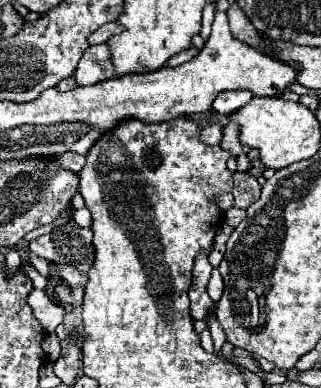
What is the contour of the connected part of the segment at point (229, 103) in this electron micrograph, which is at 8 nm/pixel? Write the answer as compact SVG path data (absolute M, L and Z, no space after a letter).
M236 89L236 91L224 91L216 97L216 101L212 103L214 111L218 111L220 115L232 115L236 113L240 107L244 107L254 95L246 89Z

